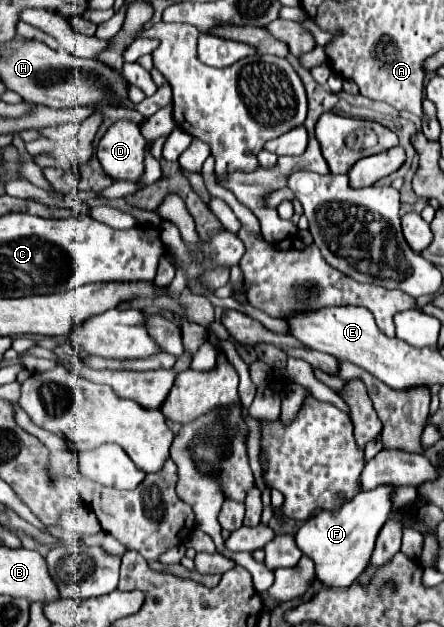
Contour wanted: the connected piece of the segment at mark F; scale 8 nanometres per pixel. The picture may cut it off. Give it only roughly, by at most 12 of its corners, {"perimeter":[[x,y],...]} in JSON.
{"perimeter":[[392,487],[358,493],[298,529],[324,587],[368,567]]}

